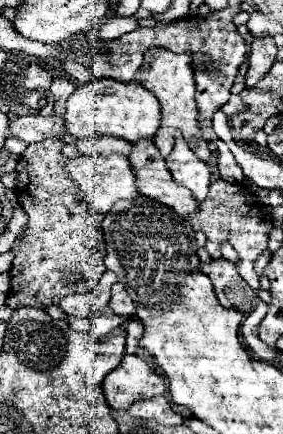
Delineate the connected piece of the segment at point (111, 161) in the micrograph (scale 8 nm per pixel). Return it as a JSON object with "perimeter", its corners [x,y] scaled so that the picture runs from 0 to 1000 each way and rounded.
{"perimeter":[[[385,355],[385,359],[265,359],[244,364],[230,378],[230,401],[286,433],[286,442],[307,452],[322,479],[350,493],[378,493],[385,479],[428,461],[428,456],[484,456],[477,438],[477,406],[456,382],[456,369],[442,359]]]}

